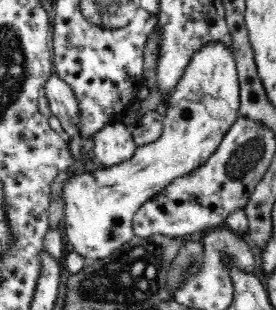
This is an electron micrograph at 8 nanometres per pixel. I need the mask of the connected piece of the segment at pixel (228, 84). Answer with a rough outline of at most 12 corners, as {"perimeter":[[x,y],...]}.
{"perimeter":[[195,52],[162,133],[67,180],[65,233],[86,260],[133,238],[135,212],[199,168],[238,119],[235,59]]}

